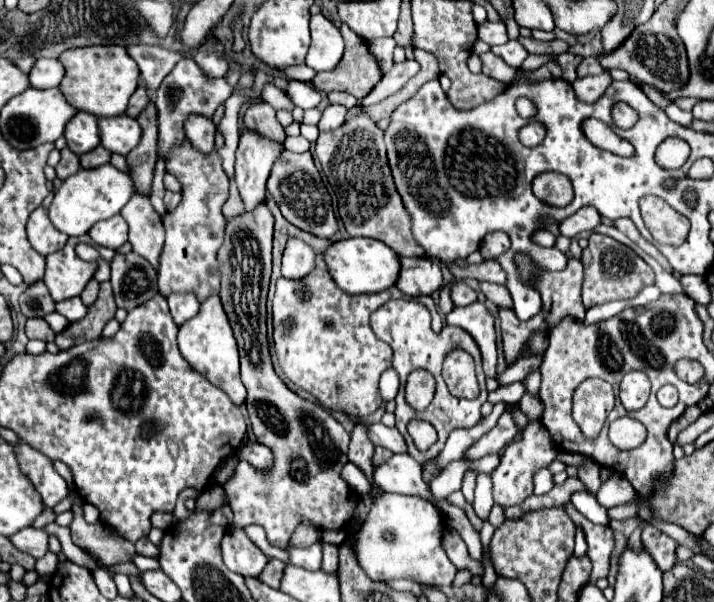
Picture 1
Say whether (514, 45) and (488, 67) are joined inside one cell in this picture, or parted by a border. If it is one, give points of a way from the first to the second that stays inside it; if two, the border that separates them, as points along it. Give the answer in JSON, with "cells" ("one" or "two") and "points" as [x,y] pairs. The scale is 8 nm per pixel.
{"cells":"two","points":[[490,51],[493,52],[493,54],[500,56],[509,66],[512,66],[513,68],[519,70]]}

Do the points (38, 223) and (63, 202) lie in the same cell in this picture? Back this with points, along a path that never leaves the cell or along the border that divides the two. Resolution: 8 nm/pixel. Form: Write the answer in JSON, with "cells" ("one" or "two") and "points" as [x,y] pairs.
{"cells":"two","points":[[48,208],[49,218],[55,225],[55,228],[70,237]]}

